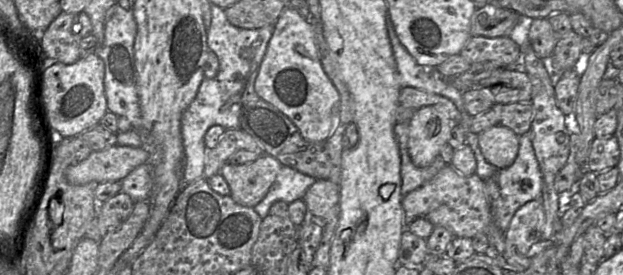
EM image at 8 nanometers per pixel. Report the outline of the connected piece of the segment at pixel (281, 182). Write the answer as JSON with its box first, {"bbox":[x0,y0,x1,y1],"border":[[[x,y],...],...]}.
{"bbox":[254,165,315,219],"border":[[[283,165],[269,192],[254,209],[264,219],[276,201],[284,201],[289,205],[298,199],[303,199],[307,189],[315,181],[315,178],[307,174]]]}

